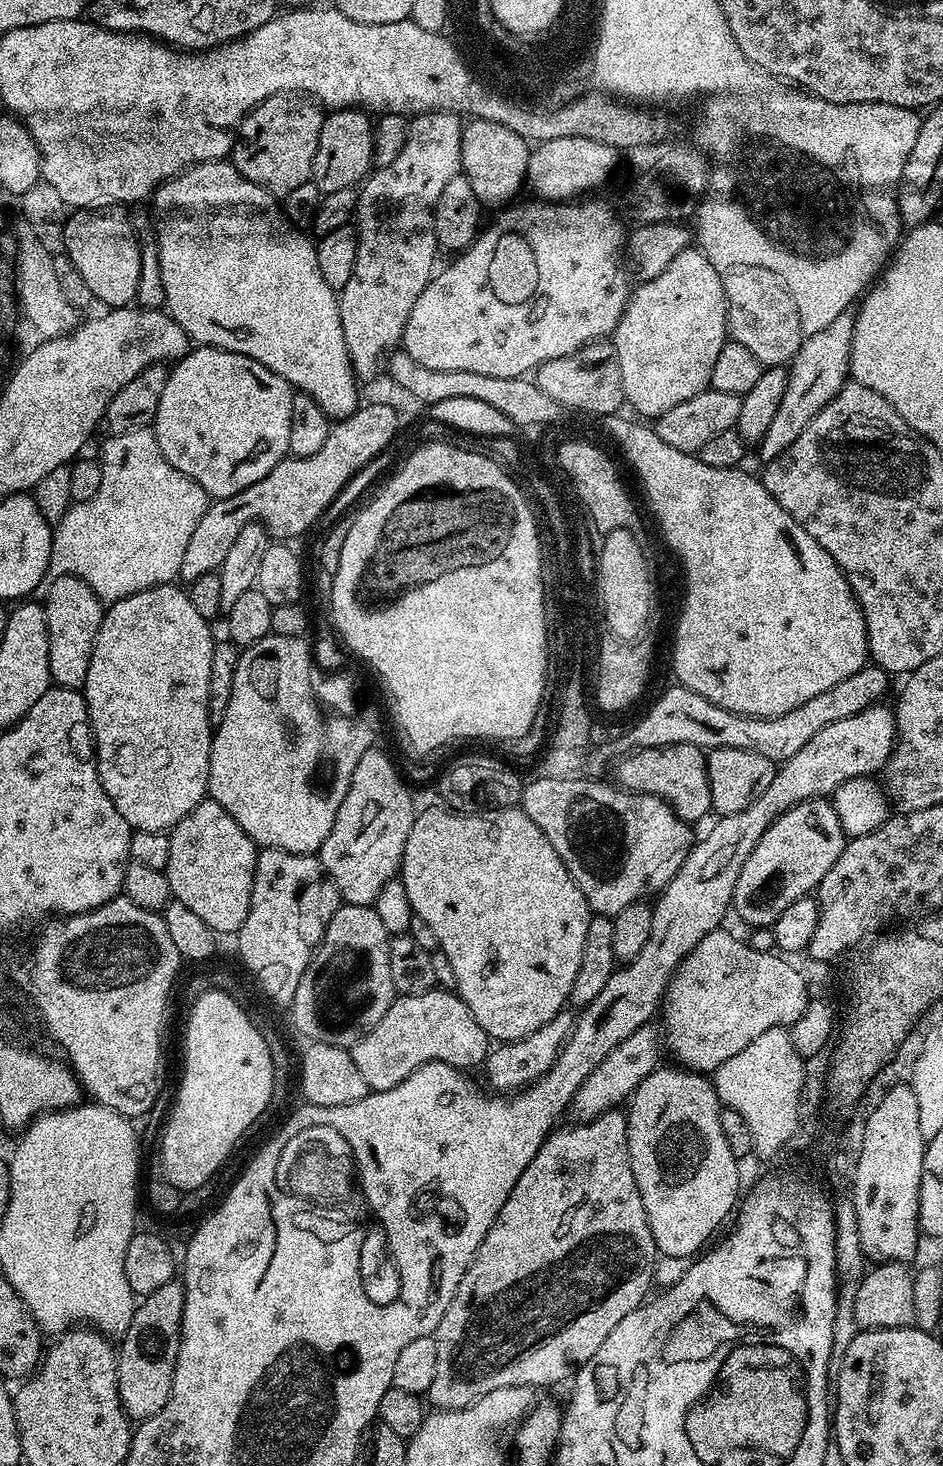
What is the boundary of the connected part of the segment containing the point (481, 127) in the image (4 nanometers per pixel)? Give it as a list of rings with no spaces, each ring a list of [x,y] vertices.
[[[472,118],[463,125],[460,134],[462,175],[470,182],[481,205],[500,206],[513,199],[511,196],[519,190],[520,184],[522,188],[522,157],[529,148],[529,141],[514,134],[514,130],[506,130],[506,126],[498,122]]]

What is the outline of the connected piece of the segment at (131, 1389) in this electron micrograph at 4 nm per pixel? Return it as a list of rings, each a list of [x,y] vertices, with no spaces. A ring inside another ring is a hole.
[[[173,1278],[166,1286],[158,1286],[154,1294],[143,1297],[136,1305],[136,1313],[132,1315],[130,1326],[122,1334],[124,1340],[118,1344],[118,1386],[120,1401],[124,1403],[124,1411],[133,1421],[143,1422],[149,1416],[158,1414],[172,1393],[172,1379],[176,1369],[176,1359],[180,1349],[180,1327],[184,1313],[184,1285],[179,1279]]]

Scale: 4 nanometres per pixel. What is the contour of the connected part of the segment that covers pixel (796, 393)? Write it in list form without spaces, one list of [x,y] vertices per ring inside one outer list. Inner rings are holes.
[[[846,311],[818,334],[807,337],[801,344],[794,361],[794,371],[791,373],[786,394],[782,398],[782,406],[778,406],[778,414],[774,414],[774,422],[770,422],[770,430],[758,442],[761,461],[776,460],[789,448],[810,426],[810,422],[824,407],[838,395],[844,385],[849,383],[852,366],[852,322],[854,316]]]

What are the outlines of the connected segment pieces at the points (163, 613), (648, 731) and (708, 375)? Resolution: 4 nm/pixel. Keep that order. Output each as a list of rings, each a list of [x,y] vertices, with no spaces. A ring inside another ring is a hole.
[[[179,583],[156,584],[153,588],[142,590],[138,594],[130,594],[121,600],[113,600],[107,605],[104,621],[96,635],[96,648],[90,658],[90,670],[86,674],[86,682],[82,689],[84,701],[88,707],[88,718],[92,722],[94,737],[94,759],[96,769],[100,771],[100,781],[114,802],[114,810],[126,818],[128,827],[141,832],[164,832],[173,828],[179,820],[186,818],[194,806],[198,806],[208,796],[208,771],[210,770],[210,754],[212,753],[213,725],[208,722],[208,683],[210,682],[210,658],[214,637],[208,627],[209,621],[194,610],[194,602],[190,602],[187,591]]]
[[[865,666],[850,678],[838,682],[838,686],[832,686],[810,702],[804,702],[790,714],[771,716],[769,720],[760,720],[757,716],[739,716],[706,698],[702,694],[694,694],[694,690],[683,686],[668,688],[656,700],[656,705],[641,718],[640,724],[632,728],[632,740],[636,746],[646,748],[666,748],[678,744],[690,744],[701,750],[714,748],[737,748],[738,750],[750,750],[754,754],[762,754],[774,762],[788,760],[818,730],[826,730],[834,722],[842,722],[842,718],[850,718],[858,714],[864,708],[869,708],[887,688],[889,673],[882,668]]]
[[[702,254],[671,257],[655,278],[631,293],[624,318],[614,333],[614,359],[622,374],[625,401],[651,418],[659,418],[666,414],[666,410],[682,406],[682,402],[694,398],[711,385],[714,362],[718,362],[718,354],[722,354],[722,346],[728,339],[728,303],[721,269],[714,267]]]

